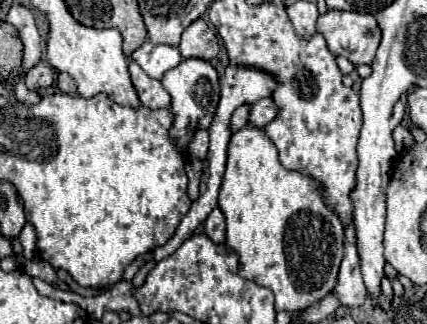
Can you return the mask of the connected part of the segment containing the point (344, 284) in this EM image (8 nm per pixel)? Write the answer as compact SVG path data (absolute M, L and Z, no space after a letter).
M353 227L345 229L345 257L341 261L339 279L337 279L337 285L333 291L337 293L339 301L347 307L359 307L367 299L365 283L361 277L361 263L359 263L359 255L357 255L355 229Z

